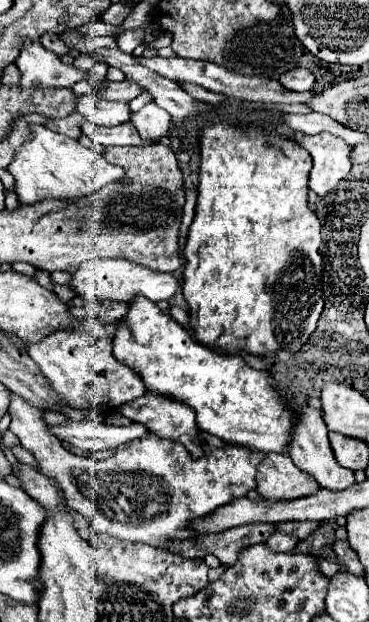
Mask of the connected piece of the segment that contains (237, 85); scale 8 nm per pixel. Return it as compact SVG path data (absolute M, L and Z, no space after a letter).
M139 57L137 59L143 67L159 73L165 79L177 81L177 83L195 83L201 85L209 91L215 93L223 93L231 99L239 99L239 101L261 101L261 103L307 103L313 95L313 91L309 93L293 93L289 89L283 89L283 85L279 81L273 79L263 79L263 77L245 77L233 71L227 71L225 67L219 67L215 63L205 63L205 61L195 61L195 59L179 59L179 57L171 57L171 59L161 59L161 57Z

